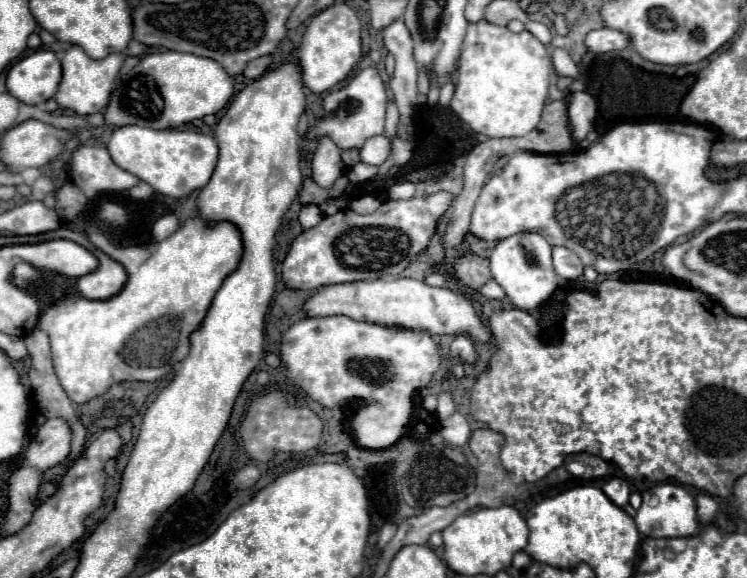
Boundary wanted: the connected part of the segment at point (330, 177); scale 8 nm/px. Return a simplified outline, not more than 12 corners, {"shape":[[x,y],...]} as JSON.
{"shape":[[322,137],[312,157],[312,177],[332,187],[342,175],[340,149]]}

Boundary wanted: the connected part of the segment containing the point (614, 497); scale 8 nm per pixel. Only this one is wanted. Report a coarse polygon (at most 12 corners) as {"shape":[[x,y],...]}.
{"shape":[[624,479],[606,481],[602,491],[614,505],[628,503],[630,487]]}

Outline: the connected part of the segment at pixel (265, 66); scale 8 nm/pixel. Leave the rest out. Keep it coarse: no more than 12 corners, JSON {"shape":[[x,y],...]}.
{"shape":[[258,57],[248,63],[244,75],[262,77],[272,65],[272,57]]}

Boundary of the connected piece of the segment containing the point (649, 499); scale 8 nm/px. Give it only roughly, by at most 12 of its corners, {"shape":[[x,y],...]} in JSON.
{"shape":[[680,485],[642,493],[636,527],[648,537],[700,531],[696,501]]}

